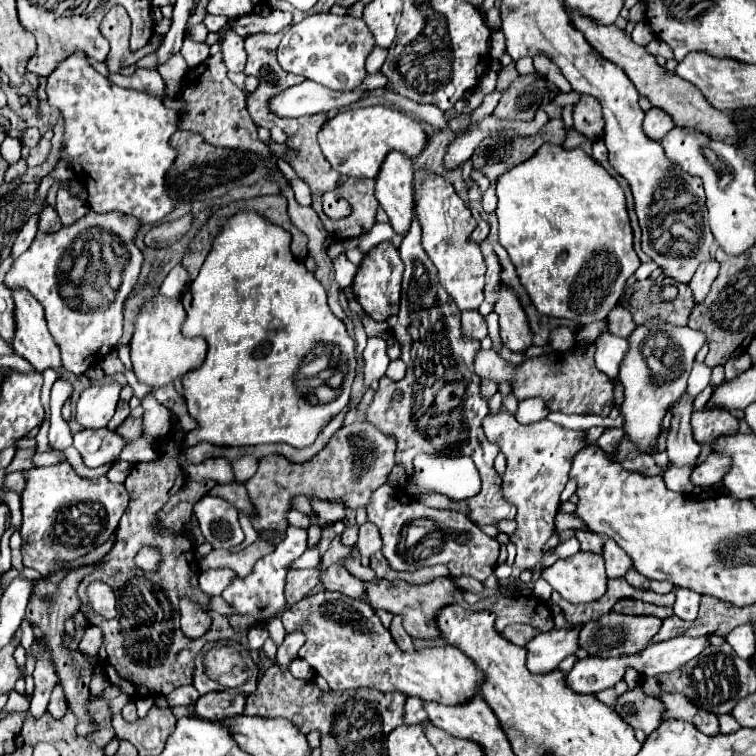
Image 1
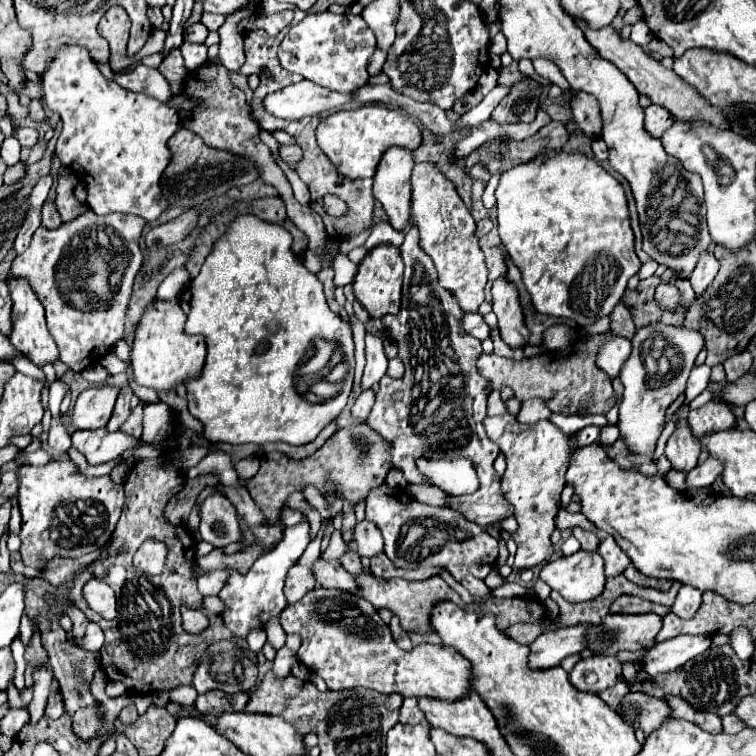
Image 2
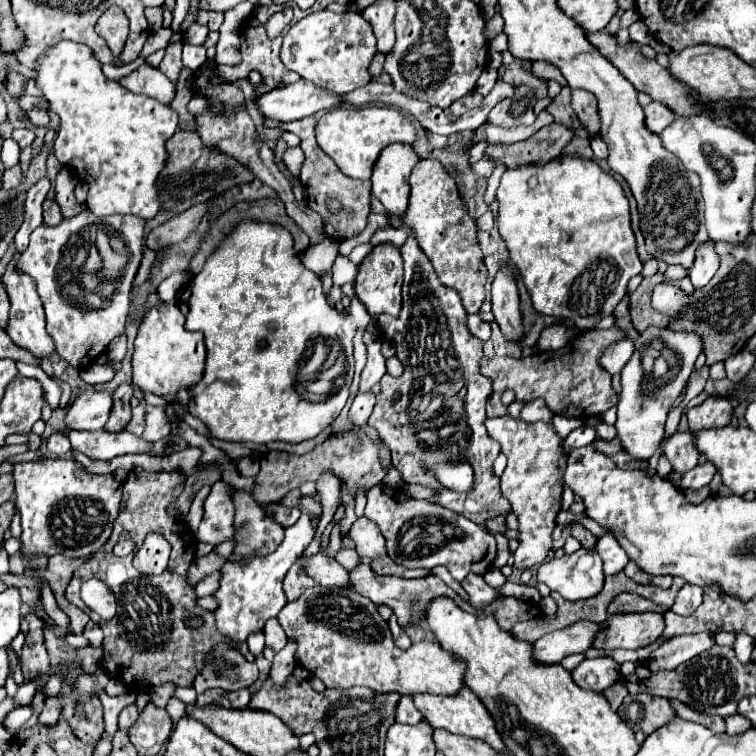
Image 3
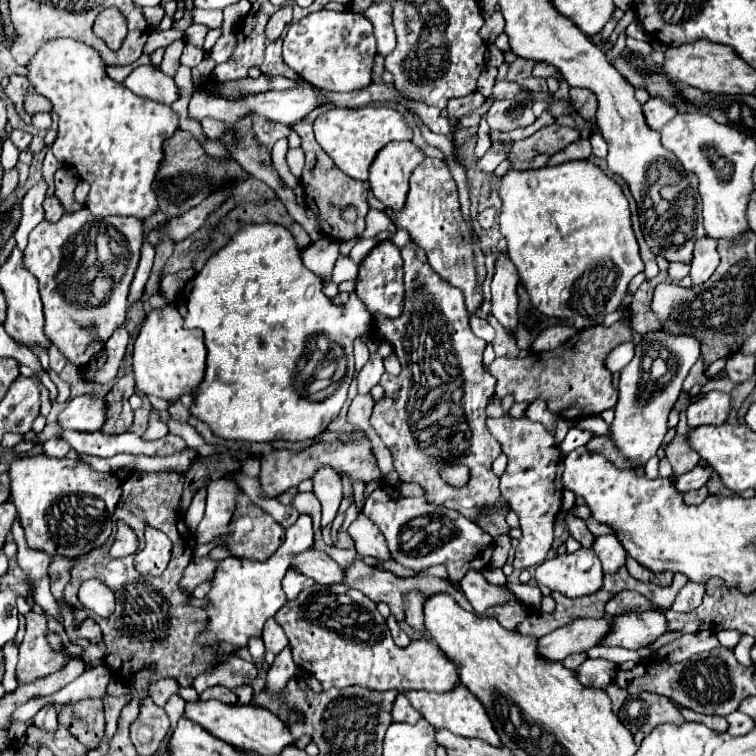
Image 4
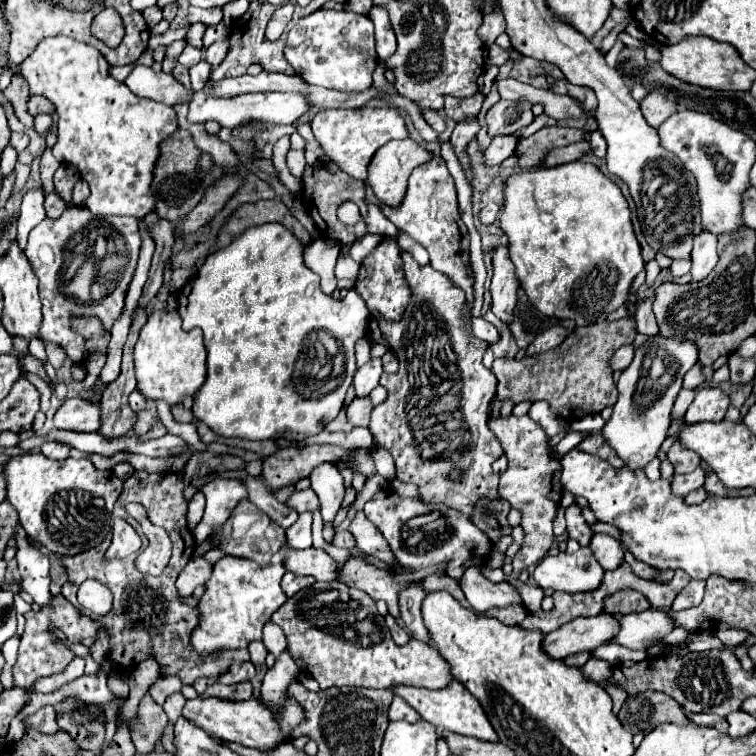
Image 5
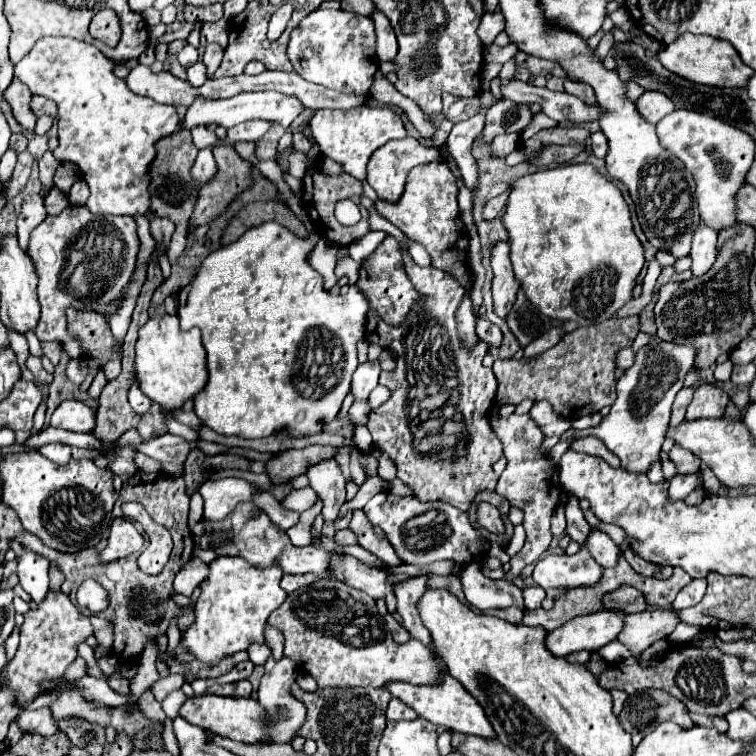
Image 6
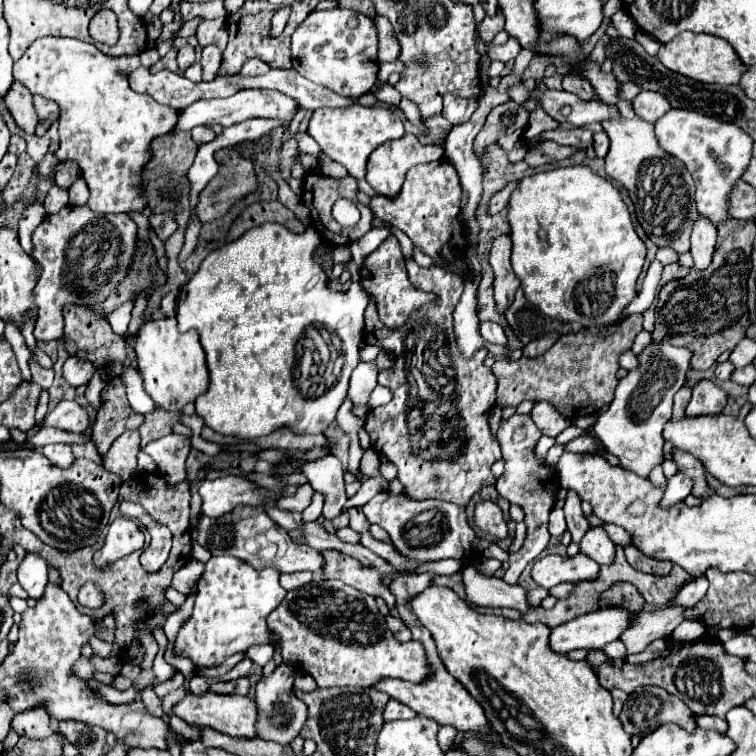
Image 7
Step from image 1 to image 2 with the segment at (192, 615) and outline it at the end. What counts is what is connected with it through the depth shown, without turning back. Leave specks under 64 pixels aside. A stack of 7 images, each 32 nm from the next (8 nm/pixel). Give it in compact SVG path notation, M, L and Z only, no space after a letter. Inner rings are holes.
M192 608L182 610L182 622L184 622L184 630L192 632L192 634L202 632L208 626L206 614L202 614L200 610L192 610Z

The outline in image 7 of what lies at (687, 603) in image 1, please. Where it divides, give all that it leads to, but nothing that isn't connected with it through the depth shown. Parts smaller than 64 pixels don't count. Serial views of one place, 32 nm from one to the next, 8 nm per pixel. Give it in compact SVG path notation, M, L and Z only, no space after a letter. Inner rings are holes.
M700 576L700 578L692 578L676 596L676 604L680 606L692 606L698 604L708 592L708 578Z

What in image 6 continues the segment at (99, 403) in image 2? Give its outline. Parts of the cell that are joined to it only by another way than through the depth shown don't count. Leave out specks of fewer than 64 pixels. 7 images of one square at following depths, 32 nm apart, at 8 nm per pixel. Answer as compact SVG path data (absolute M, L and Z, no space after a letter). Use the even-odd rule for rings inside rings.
M64 400L50 416L50 426L70 430L70 432L92 432L96 424L94 408L78 402L78 400Z

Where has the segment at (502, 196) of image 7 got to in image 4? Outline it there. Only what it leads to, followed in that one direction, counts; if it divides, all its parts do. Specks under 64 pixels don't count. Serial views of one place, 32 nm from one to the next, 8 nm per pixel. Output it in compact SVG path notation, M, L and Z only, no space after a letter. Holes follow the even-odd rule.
M488 206L486 210L482 210L478 214L478 222L480 222L482 228L490 228L496 222L496 208L494 206Z

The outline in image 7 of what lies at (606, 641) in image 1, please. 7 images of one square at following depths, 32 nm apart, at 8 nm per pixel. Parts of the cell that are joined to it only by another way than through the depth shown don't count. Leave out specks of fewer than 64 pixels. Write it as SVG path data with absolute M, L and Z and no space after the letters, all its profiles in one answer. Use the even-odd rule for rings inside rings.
M672 604L668 608L658 608L654 612L642 610L636 616L632 616L634 620L626 628L626 632L620 636L628 654L642 652L652 640L658 640L664 636L668 638L674 632L674 628L686 618L684 616L686 610L688 610L686 606Z

